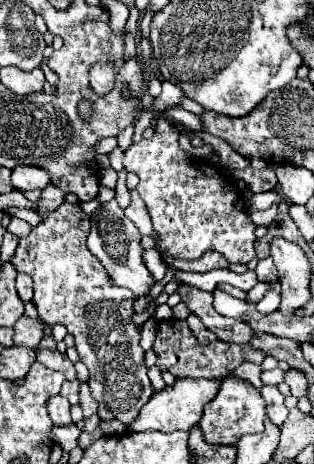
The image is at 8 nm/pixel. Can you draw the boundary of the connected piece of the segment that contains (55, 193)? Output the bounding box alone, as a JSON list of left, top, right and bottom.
[36,183,64,214]

